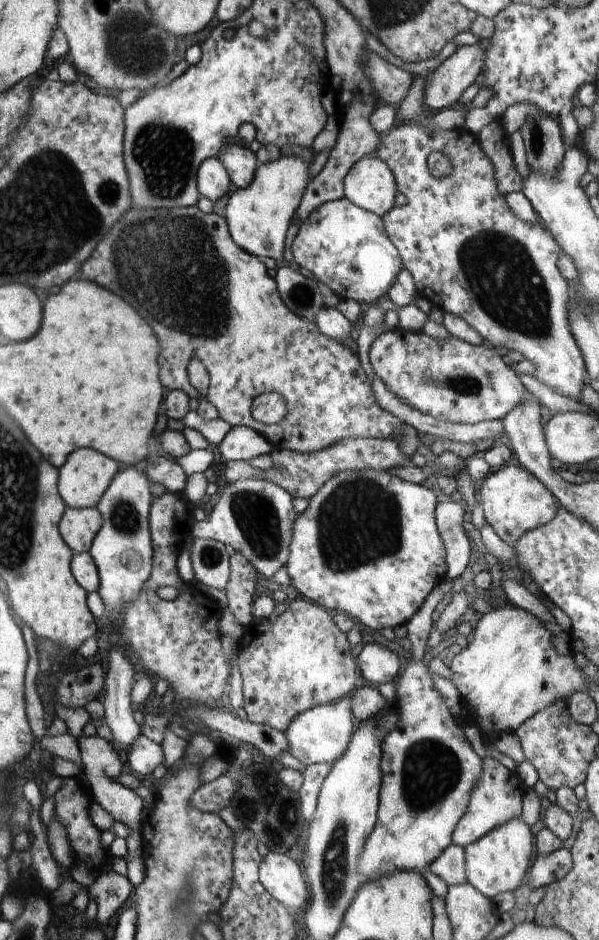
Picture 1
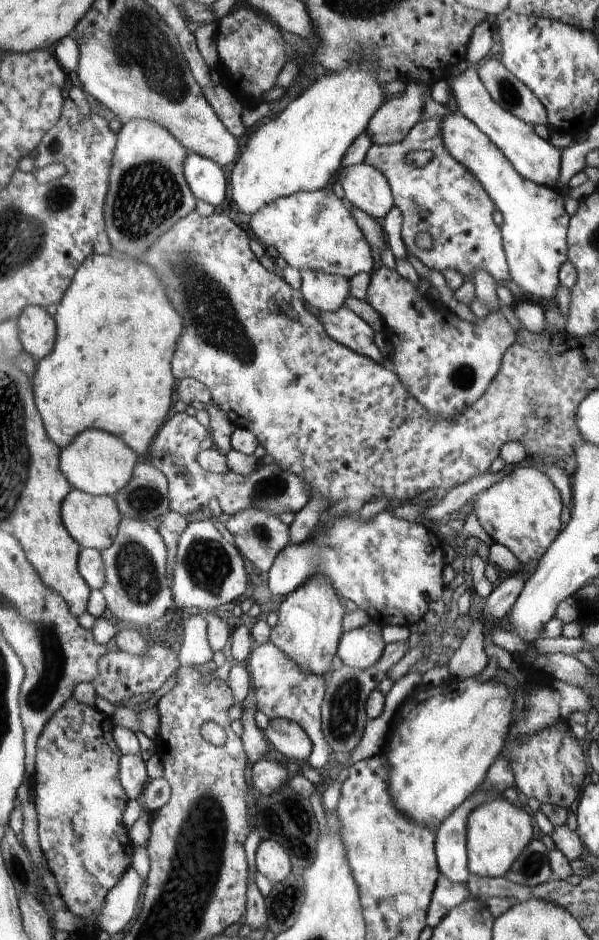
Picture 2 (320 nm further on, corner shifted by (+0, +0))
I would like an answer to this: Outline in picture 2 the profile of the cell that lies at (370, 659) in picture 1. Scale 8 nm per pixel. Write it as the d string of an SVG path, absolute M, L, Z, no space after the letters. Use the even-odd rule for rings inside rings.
M370 621L356 630L343 632L337 655L345 666L366 670L382 658L386 646L380 627Z

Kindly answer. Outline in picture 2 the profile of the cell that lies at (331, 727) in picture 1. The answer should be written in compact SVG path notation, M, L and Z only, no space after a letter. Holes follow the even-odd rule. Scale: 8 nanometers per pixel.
M284 718L270 719L270 725L263 732L268 742L289 761L306 762L312 754L312 742L306 730L296 722Z

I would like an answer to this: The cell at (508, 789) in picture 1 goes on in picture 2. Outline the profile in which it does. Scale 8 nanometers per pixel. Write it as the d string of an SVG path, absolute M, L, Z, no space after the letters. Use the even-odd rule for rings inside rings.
M479 789L435 829L436 861L442 876L446 874L448 880L452 878L454 882L460 882L460 884L469 880L468 818L478 806L502 798L502 793L496 790Z

